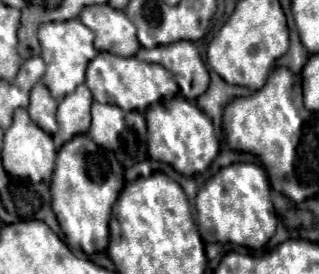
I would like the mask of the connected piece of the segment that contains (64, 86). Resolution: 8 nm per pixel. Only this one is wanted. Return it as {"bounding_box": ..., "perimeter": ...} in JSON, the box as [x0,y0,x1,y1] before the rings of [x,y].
{"bounding_box":[38,19,98,101],"perimeter":[[[70,19],[70,21],[40,25],[38,39],[40,39],[40,47],[42,47],[40,57],[44,59],[44,63],[48,67],[42,77],[42,83],[52,91],[52,97],[60,101],[66,95],[70,95],[80,83],[84,83],[86,65],[98,53],[92,45],[94,33],[86,25],[82,25],[80,19]]]}

